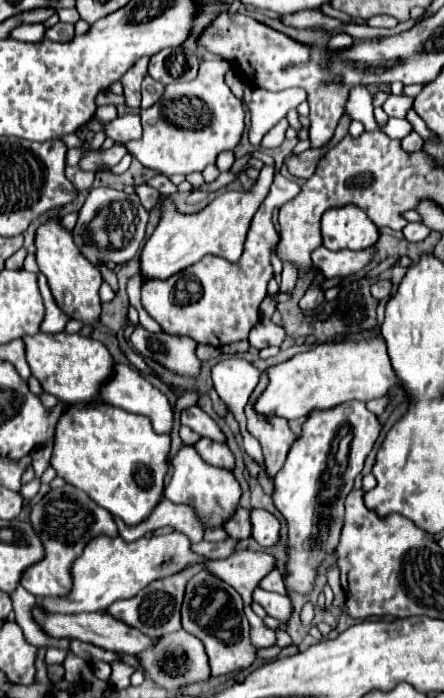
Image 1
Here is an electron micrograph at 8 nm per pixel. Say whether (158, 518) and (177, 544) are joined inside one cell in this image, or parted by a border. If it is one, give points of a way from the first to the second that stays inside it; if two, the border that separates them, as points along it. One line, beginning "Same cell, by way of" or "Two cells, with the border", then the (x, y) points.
Two cells, with the border (174, 531), (182, 532), (184, 535), (186, 535), (186, 537), (188, 537), (188, 539), (191, 541), (192, 545)

